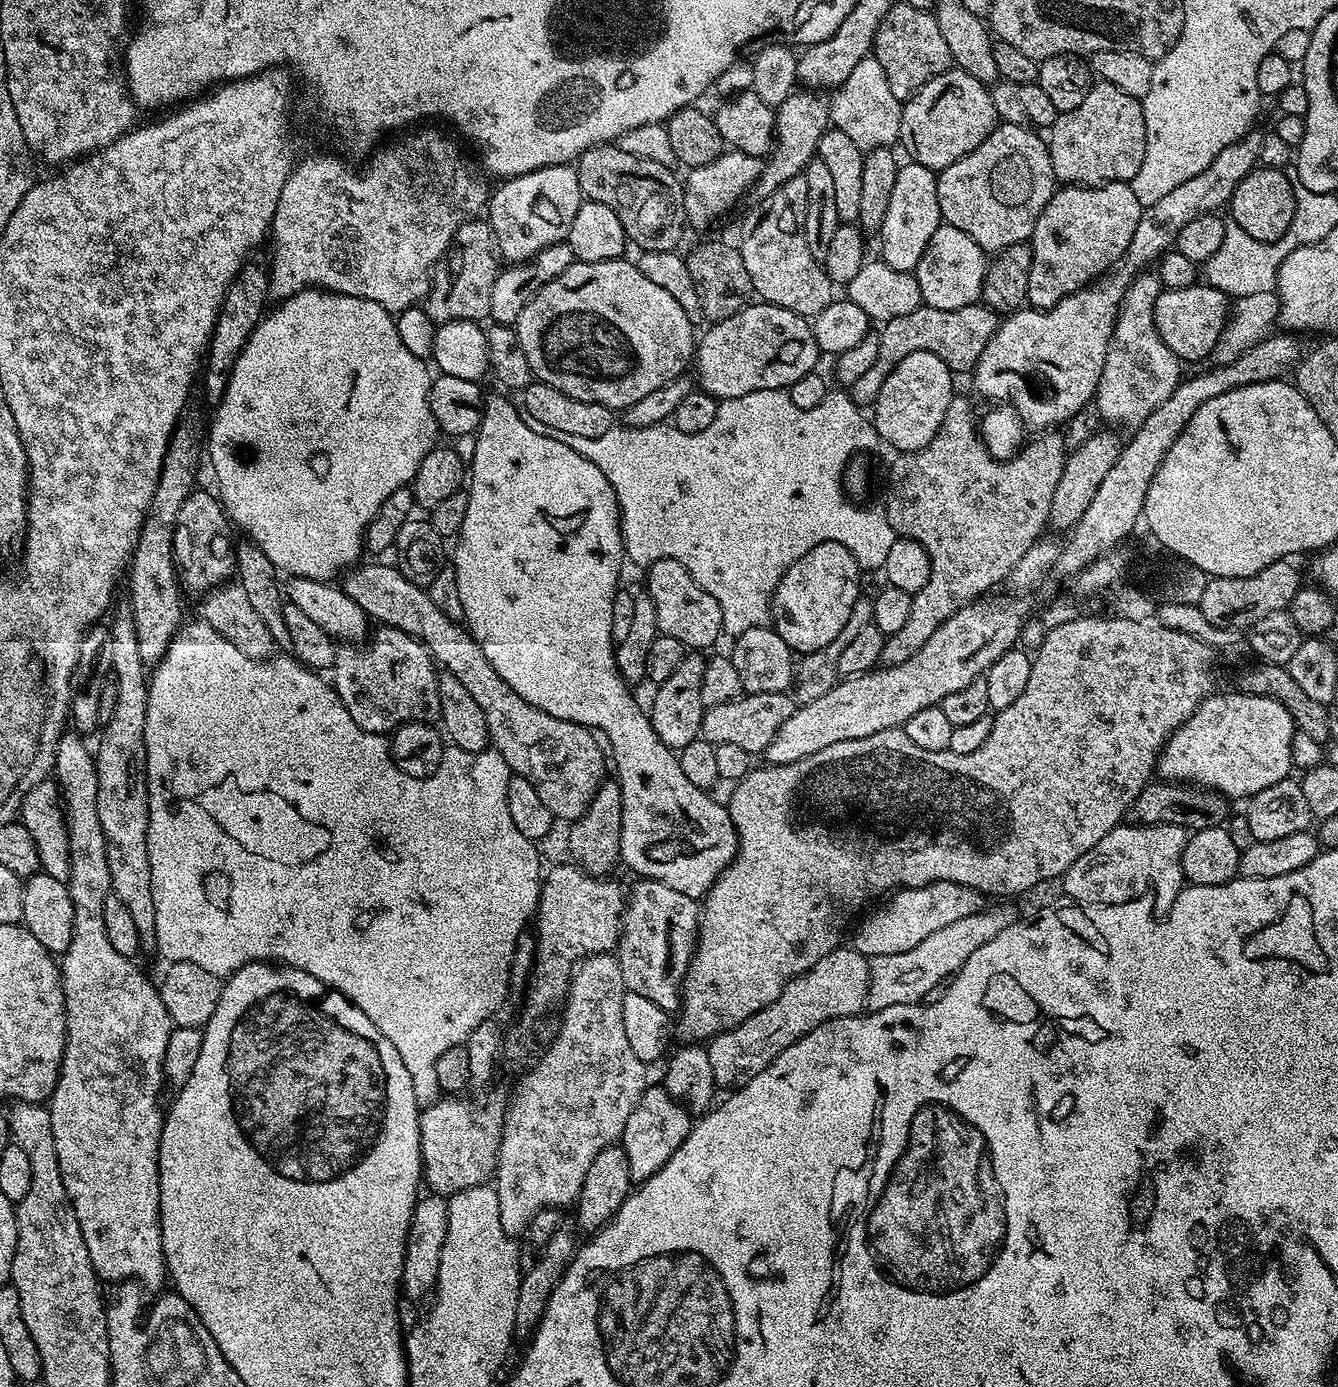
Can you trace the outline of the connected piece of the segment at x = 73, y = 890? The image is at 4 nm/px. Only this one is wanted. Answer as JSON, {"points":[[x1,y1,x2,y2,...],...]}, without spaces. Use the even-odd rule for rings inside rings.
{"points":[[76,734,61,736,54,769,54,779,60,786,64,805,64,821,68,823,70,874,66,883,70,902,74,902,74,938,70,938,70,946,58,960,68,1037,64,1043,60,1077,46,1107,54,1134,54,1150,58,1150,62,1182,74,1206,97,1276,104,1282,135,1282,156,1294,166,1284,160,1229,160,1139,166,1112,163,1107,160,1109,156,1095,166,1084,163,1059,174,1025,170,1014,166,1014,166,1006,162,1006,159,987,148,981,147,974,136,965,135,959,118,954,118,950,110,946,110,938,106,938,102,906,106,906,106,898,112,895,110,864,106,862,102,822,98,822,96,762,90,748,79,739,83,740]]}

